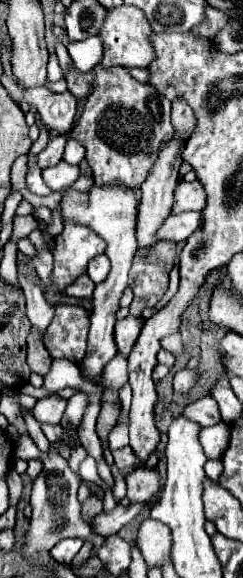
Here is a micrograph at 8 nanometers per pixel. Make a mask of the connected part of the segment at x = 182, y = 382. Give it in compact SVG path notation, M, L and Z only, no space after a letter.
M188 368L178 371L173 379L173 389L176 392L187 393L197 382L197 372Z

